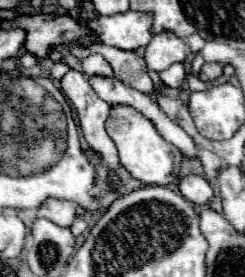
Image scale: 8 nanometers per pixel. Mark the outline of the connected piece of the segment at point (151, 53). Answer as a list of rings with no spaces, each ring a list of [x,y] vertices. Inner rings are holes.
[[[159,33],[151,39],[151,43],[145,47],[145,63],[153,71],[163,71],[171,67],[173,63],[183,63],[187,57],[187,45],[181,37],[175,33]]]

